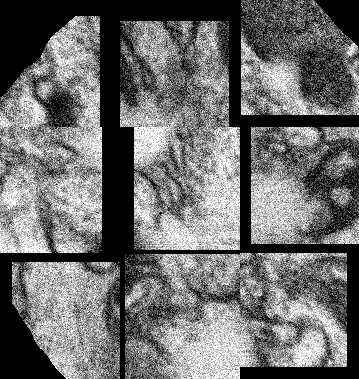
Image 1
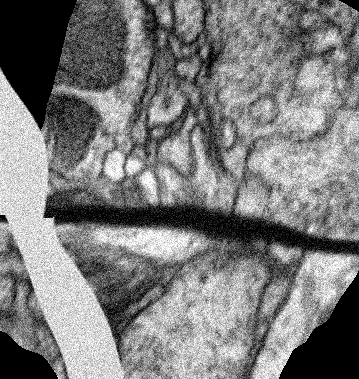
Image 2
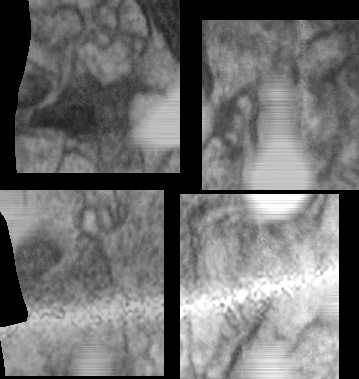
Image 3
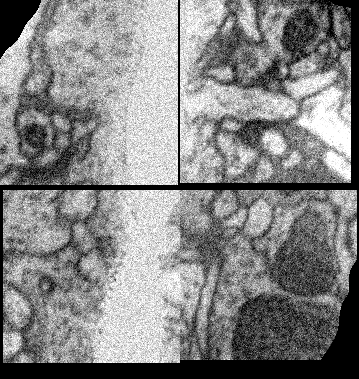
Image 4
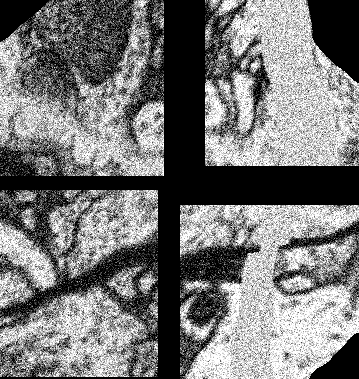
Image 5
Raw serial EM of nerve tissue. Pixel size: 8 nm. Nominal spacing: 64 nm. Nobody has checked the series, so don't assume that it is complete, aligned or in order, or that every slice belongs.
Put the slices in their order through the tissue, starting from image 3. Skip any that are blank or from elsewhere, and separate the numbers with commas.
3, 1, 5, 4, 2

